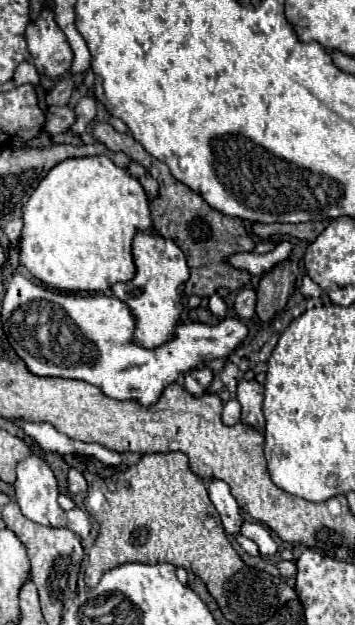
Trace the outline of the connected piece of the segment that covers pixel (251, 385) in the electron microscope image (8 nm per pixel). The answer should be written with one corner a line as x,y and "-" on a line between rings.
240,380
238,382
238,402
242,404
242,424
264,432
264,414
262,414
262,400
264,400
264,386
256,380

